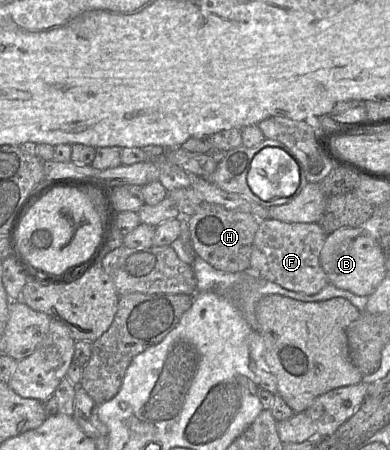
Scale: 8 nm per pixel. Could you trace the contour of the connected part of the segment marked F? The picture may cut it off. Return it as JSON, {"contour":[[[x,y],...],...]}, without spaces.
{"contour":[[[275,219],[260,222],[252,244],[250,269],[258,277],[279,284],[285,289],[313,295],[329,280],[320,262],[326,233],[315,223],[285,223]]]}

